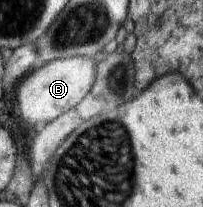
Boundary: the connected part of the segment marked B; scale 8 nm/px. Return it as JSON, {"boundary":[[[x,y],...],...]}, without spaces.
{"boundary":[[[69,57],[48,62],[28,73],[18,85],[18,109],[21,119],[38,129],[39,122],[50,123],[63,113],[72,110],[90,96],[96,79],[96,62],[93,57]]]}

